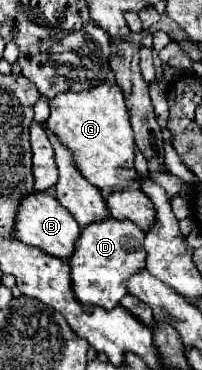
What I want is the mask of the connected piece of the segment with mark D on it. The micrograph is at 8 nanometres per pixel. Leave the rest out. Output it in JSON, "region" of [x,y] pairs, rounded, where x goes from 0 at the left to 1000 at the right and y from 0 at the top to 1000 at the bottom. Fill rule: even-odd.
{"region":[[[554,584],[416,611],[396,659],[376,659],[376,681],[337,708],[356,724],[356,778],[376,805],[406,822],[475,822],[505,832],[584,827],[594,805],[634,789],[624,773],[653,741],[703,735],[723,719],[713,638],[723,627],[673,616],[644,595],[574,595]]]}

